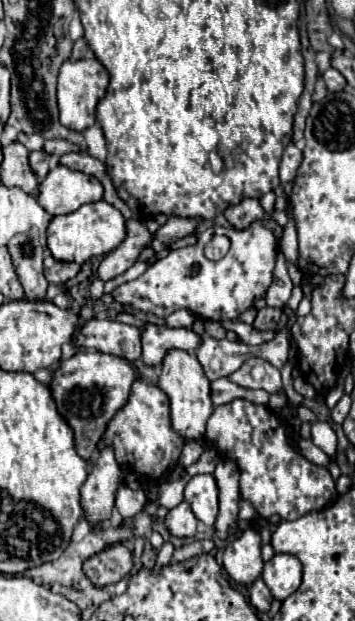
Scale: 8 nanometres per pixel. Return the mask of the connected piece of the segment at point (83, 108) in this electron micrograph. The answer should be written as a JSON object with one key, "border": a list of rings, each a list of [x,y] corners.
{"border":[[[82,58],[82,60],[66,60],[60,66],[58,74],[58,108],[60,108],[60,122],[76,132],[82,132],[96,124],[96,104],[104,96],[108,86],[108,72],[96,58]]]}

